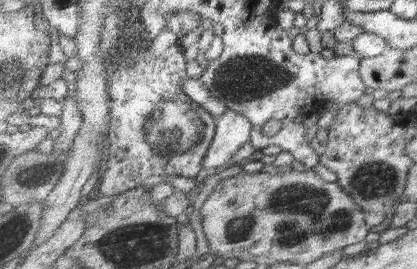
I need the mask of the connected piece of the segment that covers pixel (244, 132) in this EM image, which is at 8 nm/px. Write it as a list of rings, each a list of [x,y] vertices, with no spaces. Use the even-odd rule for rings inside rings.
[[[228,110],[216,118],[216,138],[213,140],[209,153],[203,162],[205,169],[219,168],[227,164],[239,148],[251,141],[253,124],[249,118]]]

